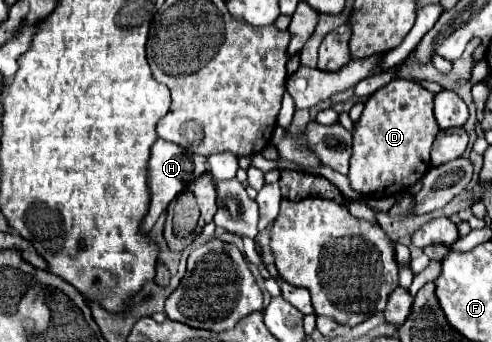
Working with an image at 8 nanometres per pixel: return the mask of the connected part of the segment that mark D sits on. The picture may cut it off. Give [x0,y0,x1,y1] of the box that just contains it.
[349,80,439,198]

